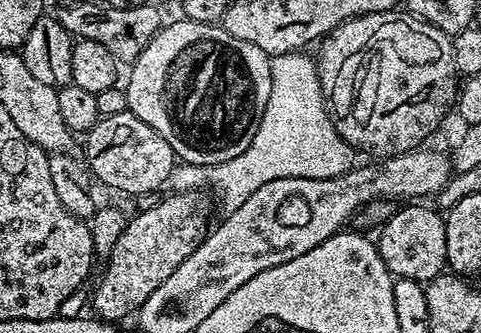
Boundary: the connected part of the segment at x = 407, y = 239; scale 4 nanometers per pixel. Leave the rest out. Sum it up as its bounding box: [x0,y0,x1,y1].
[376,204,447,283]

